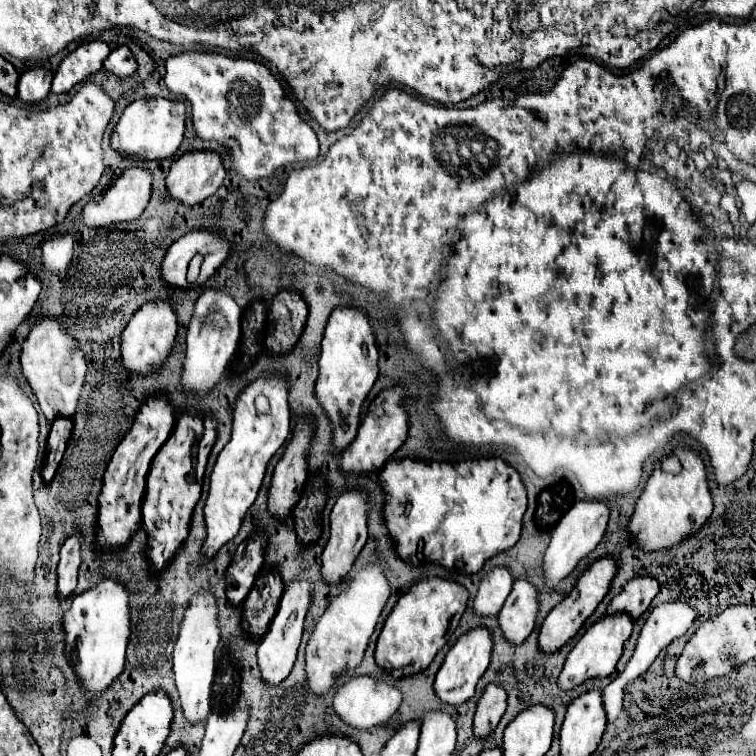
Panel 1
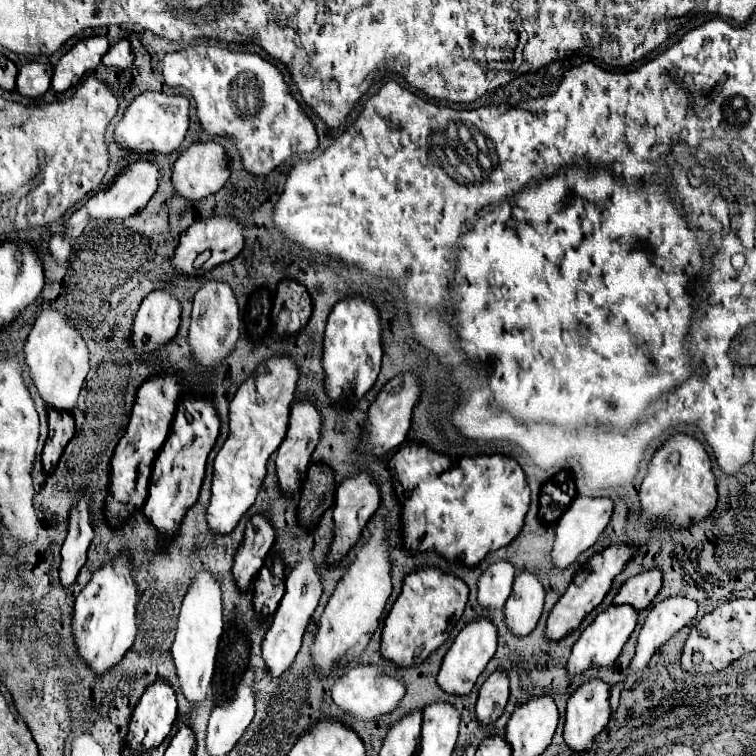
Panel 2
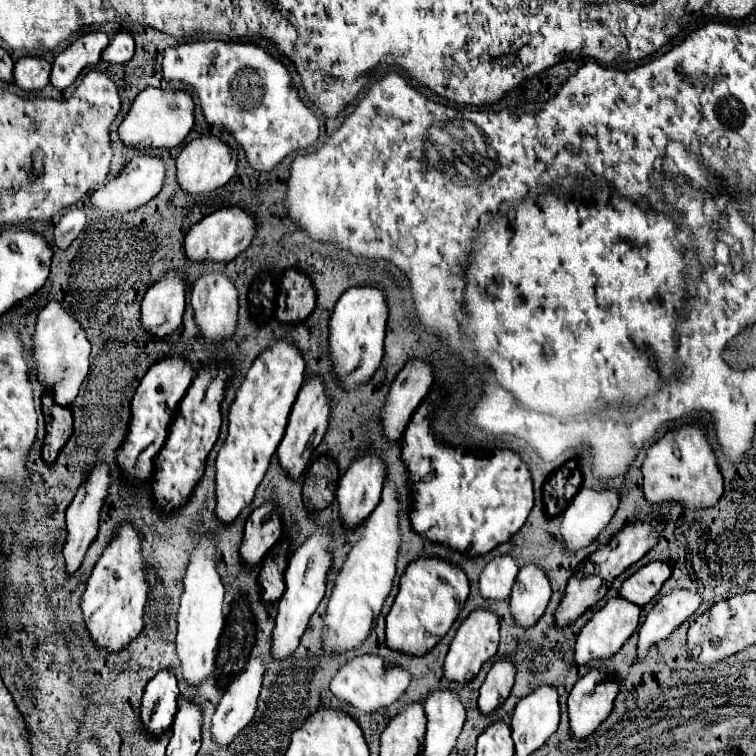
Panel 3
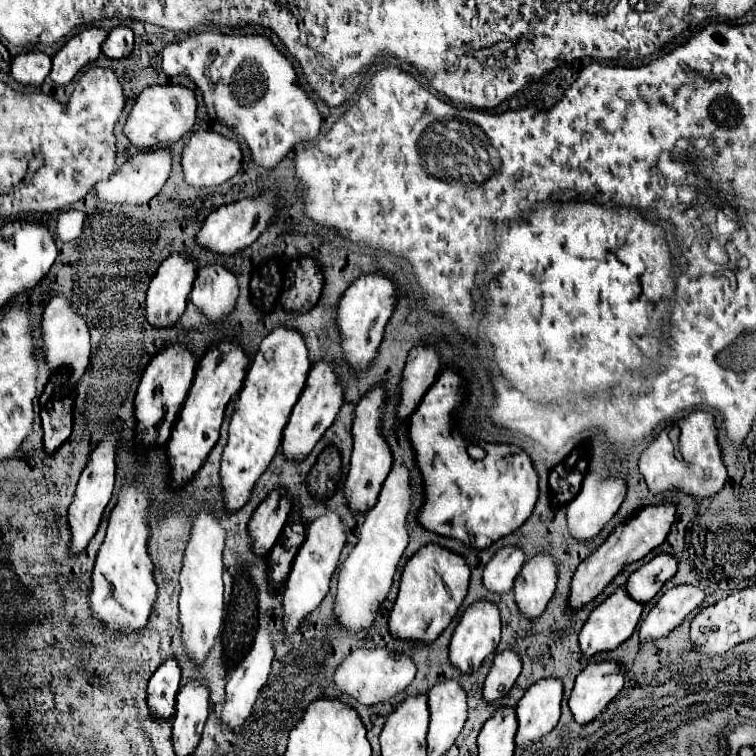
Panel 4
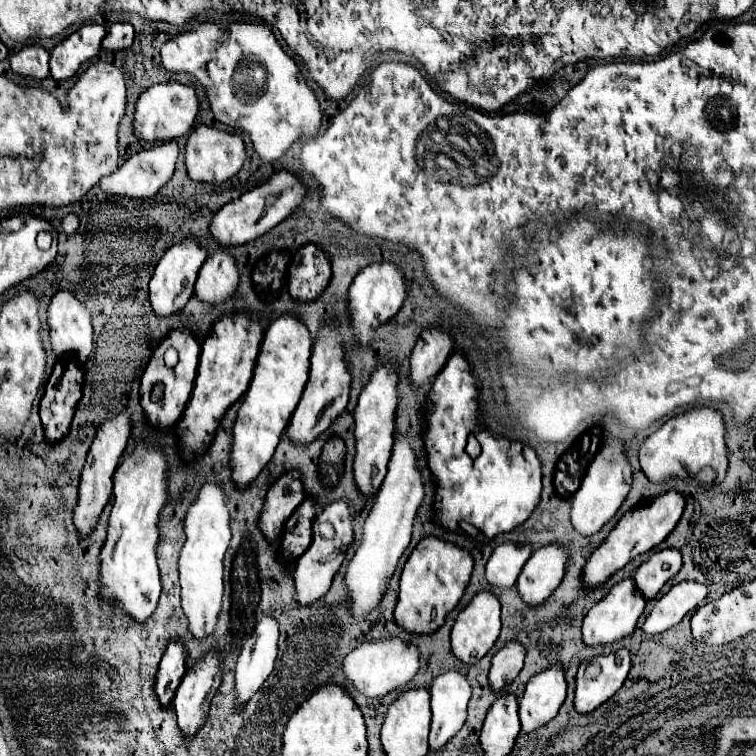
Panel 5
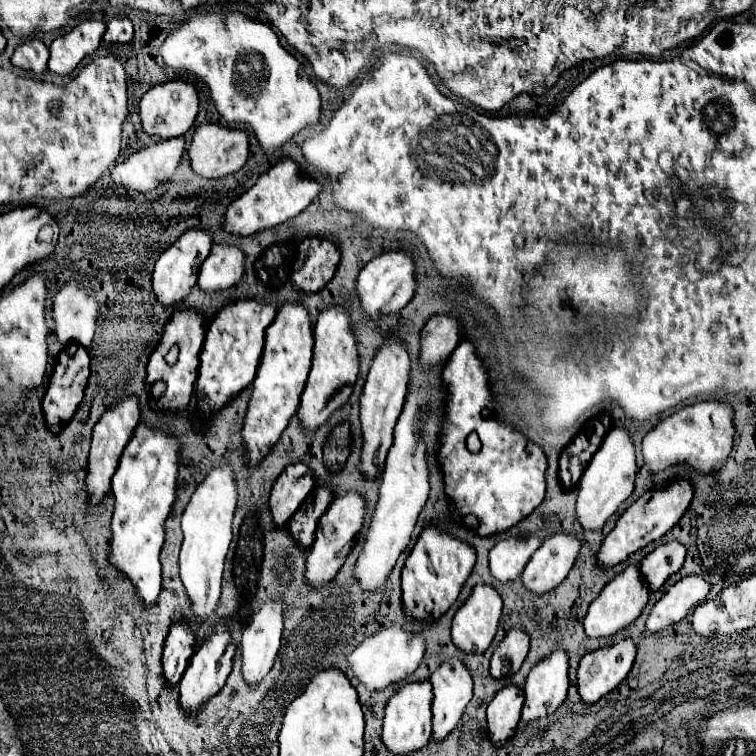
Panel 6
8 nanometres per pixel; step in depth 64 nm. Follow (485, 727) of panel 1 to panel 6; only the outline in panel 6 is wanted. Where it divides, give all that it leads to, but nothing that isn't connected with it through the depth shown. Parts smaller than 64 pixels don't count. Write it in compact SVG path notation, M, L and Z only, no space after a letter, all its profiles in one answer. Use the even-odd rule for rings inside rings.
M510 628L490 658L490 674L504 678L520 668L528 654L530 638L524 628Z

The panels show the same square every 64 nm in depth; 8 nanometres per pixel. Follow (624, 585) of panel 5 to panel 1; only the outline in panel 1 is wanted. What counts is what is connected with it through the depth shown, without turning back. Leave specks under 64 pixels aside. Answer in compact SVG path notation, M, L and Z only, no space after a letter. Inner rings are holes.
M618 612L618 614L606 614L604 618L600 618L596 624L592 624L592 628L588 628L584 632L584 636L576 642L576 646L572 648L572 652L566 658L564 670L560 672L560 688L564 690L572 690L574 686L586 682L588 678L594 676L608 676L616 670L616 662L622 656L622 646L624 642L630 638L634 620L630 618L630 614L626 612Z

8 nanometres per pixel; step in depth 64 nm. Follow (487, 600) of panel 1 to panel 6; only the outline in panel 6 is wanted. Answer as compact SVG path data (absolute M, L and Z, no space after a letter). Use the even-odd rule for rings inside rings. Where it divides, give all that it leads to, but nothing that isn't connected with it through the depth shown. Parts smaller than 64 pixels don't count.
M538 534L510 536L506 540L500 540L490 550L490 572L502 582L518 578L540 544L542 538Z

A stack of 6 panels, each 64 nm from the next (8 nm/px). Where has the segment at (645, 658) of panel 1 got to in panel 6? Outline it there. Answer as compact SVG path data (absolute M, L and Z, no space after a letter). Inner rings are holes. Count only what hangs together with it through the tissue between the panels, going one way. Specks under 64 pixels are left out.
M684 576L652 606L650 616L646 620L646 630L660 632L666 626L680 622L690 608L704 602L708 596L710 582L702 576Z

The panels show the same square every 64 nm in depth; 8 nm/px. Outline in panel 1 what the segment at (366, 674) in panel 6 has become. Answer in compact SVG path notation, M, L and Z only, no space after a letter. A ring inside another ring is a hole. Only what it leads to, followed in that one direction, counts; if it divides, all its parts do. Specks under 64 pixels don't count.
M354 676L348 682L344 682L342 686L338 686L336 694L334 694L334 710L338 712L338 716L360 730L368 730L372 726L378 726L382 722L386 722L400 706L402 702L402 692L394 686L390 686L388 682L380 682L374 676Z

